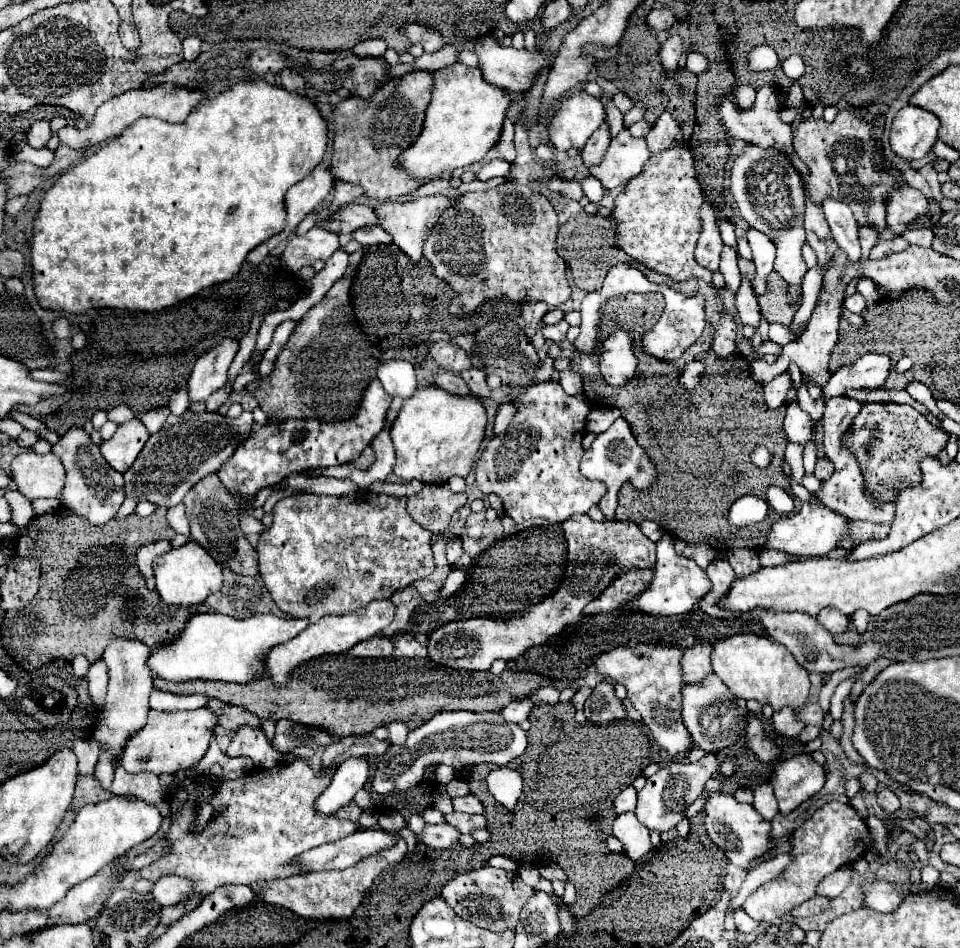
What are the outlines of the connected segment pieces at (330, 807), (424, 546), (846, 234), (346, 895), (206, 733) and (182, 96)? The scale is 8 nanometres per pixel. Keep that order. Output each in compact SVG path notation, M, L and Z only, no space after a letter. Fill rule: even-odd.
M349 757L343 761L337 767L327 791L323 791L323 795L317 799L317 811L327 817L333 815L355 797L355 793L365 785L367 777L369 763L365 757Z
M369 489L343 497L299 493L281 499L273 507L273 525L261 535L259 573L275 605L293 619L317 623L323 615L343 615L377 599L391 599L393 593L407 589L413 581L433 573L431 531L415 523L407 509L407 497L379 495Z
M823 199L823 213L833 231L837 245L849 255L849 261L855 263L861 259L861 245L857 239L857 221L853 219L847 203L837 199Z
M371 855L371 859L363 859L355 867L339 869L339 871L313 871L303 873L291 879L277 879L269 883L251 883L251 889L257 891L257 897L265 903L281 905L291 909L301 917L311 919L327 919L337 911L337 919L349 919L353 911L359 907L363 893L371 887L373 879L381 873L381 855Z
M211 709L149 711L147 725L127 741L121 755L121 765L127 773L149 771L155 775L189 769L195 763L199 763L207 753L215 727L217 727L217 717Z
M161 83L155 87L141 87L141 89L131 89L125 91L109 101L105 101L93 121L87 125L85 131L79 131L75 127L65 127L59 131L59 143L65 143L69 147L81 149L81 147L93 147L93 145L103 145L113 141L115 137L119 137L133 121L141 119L141 117L157 117L163 121L173 121L173 123L181 123L183 119L187 119L187 115L191 113L193 107L197 107L197 103L203 99L201 91L187 91L185 87L175 87L173 83Z

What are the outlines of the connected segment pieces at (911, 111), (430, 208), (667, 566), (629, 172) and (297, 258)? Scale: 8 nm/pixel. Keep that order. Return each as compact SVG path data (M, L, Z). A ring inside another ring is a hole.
M907 105L891 123L889 145L895 155L907 161L923 159L937 141L937 129L939 119L933 113L915 105Z
M433 195L433 197L421 197L415 201L407 201L407 203L379 203L373 207L379 225L393 237L393 243L397 243L401 247L401 251L405 255L409 255L413 261L419 261L423 257L423 241L429 235L427 227L435 225L435 221L439 219L439 213L449 207L453 203L453 199L447 199L441 195Z
M663 539L657 543L657 565L655 565L655 575L649 587L639 593L635 599L631 599L625 609L643 613L643 615L653 615L653 617L665 617L665 615L685 615L687 611L693 609L693 605L705 597L711 591L711 579L707 577L706 571L701 569L693 560L677 555L673 549L671 541Z
M623 129L611 139L601 163L591 167L589 173L597 177L605 189L627 185L627 181L641 173L649 155L645 139L635 139L627 129Z
M315 225L305 235L293 235L287 241L287 247L281 255L281 265L287 271L297 273L303 265L313 265L319 259L327 261L335 249L339 249L339 237Z

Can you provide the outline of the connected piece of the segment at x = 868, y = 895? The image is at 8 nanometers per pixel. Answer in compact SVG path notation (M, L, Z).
M875 879L869 887L863 887L863 893L865 893L865 905L869 909L879 911L879 913L891 913L899 907L899 903L911 891L909 891L909 887L893 885L883 879Z

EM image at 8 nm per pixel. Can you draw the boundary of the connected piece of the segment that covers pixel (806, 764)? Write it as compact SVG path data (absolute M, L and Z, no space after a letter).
M807 753L779 761L773 767L771 787L775 791L779 813L789 815L803 801L821 791L825 783L825 769Z

